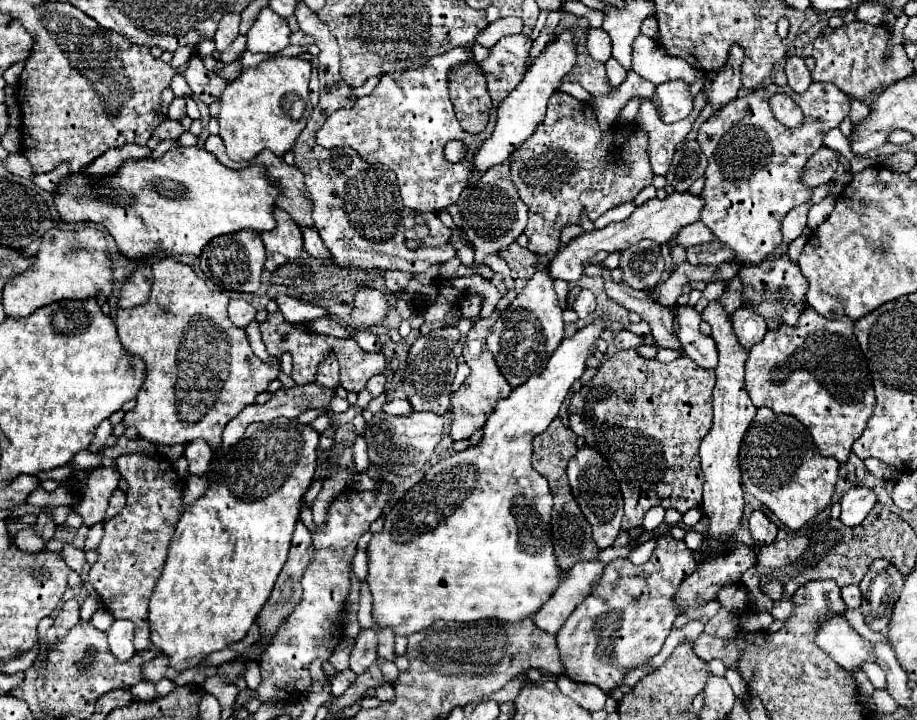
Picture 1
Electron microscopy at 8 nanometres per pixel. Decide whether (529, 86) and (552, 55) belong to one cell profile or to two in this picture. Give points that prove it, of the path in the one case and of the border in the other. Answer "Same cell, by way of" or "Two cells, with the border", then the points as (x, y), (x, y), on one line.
Same cell, by way of (546, 71)

